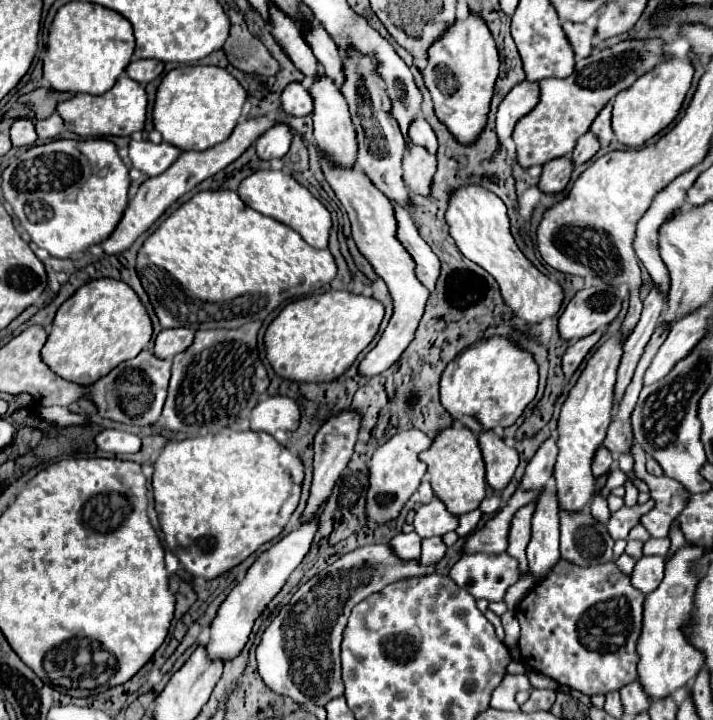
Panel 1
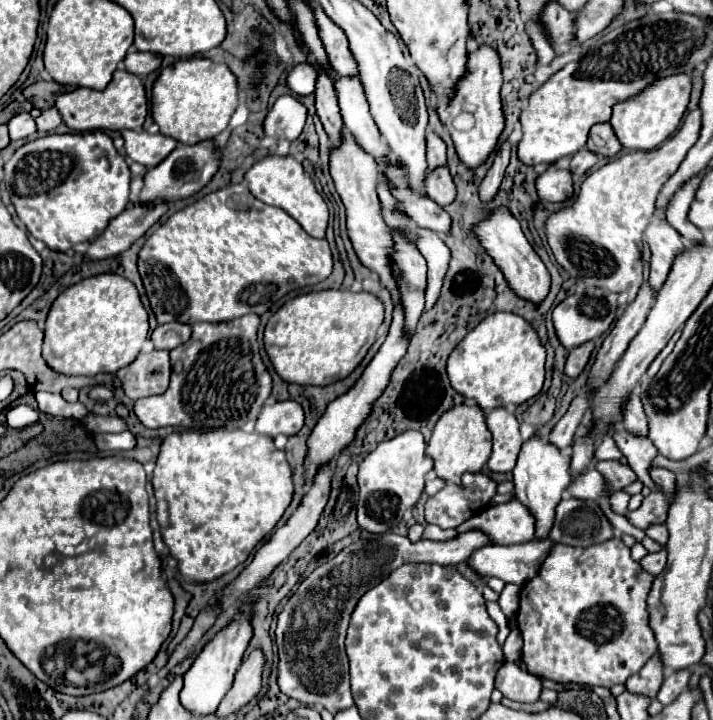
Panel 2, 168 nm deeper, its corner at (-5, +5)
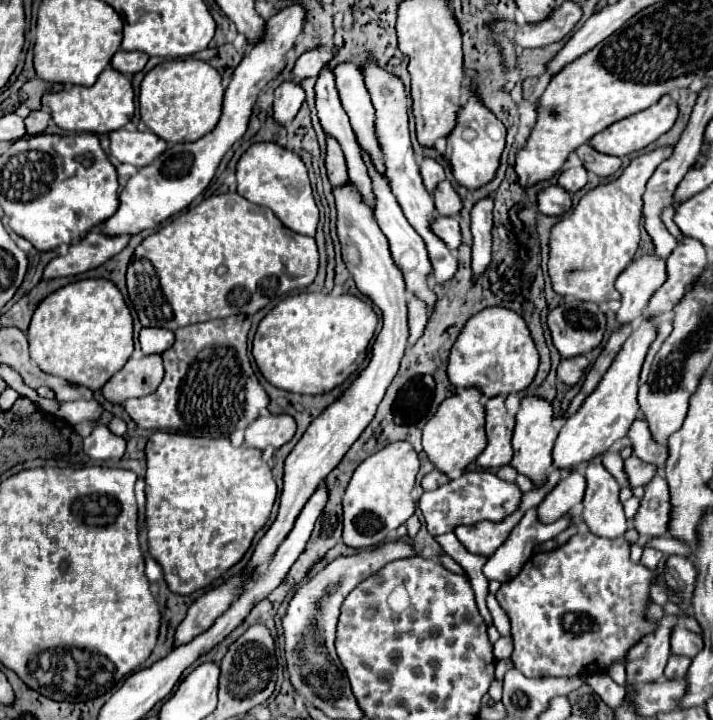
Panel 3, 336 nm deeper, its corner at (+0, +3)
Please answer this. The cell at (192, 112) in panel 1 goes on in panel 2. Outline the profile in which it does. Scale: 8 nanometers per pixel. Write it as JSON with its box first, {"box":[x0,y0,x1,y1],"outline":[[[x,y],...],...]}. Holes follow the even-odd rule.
{"box":[152,58,238,144],"outline":[[[188,58],[162,70],[152,90],[152,118],[160,126],[164,136],[172,136],[184,144],[200,144],[204,140],[214,140],[222,130],[228,128],[230,118],[238,106],[238,84],[236,76],[226,64],[214,64],[208,58]]]}

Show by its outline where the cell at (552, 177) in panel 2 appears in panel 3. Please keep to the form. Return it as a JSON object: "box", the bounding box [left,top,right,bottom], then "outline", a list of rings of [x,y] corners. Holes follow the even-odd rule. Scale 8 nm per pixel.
{"box":[537,186,571,216],"outline":[[[551,186],[539,192],[537,196],[539,212],[545,216],[563,216],[571,210],[571,196],[561,186]]]}

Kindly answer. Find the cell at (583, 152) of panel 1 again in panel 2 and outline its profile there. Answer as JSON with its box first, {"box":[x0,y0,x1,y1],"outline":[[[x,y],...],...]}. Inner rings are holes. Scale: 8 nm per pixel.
{"box":[570,148,598,176],"outline":[[[582,148],[580,152],[576,152],[576,154],[572,156],[570,172],[572,172],[574,176],[584,176],[596,162],[598,162],[598,156],[596,156],[592,150]]]}

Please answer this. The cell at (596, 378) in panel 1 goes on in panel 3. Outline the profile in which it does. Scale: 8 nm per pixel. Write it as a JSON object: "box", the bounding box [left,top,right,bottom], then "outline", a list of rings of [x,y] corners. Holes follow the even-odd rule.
{"box":[615,254,665,322],"outline":[[[645,254],[641,258],[633,258],[615,280],[615,288],[621,294],[617,322],[631,322],[641,316],[649,298],[665,282],[665,278],[665,260],[661,256]]]}

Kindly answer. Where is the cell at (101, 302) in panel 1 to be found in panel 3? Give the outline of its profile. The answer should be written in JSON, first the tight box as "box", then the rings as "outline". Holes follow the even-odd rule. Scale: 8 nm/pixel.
{"box":[29,278,133,390],"outline":[[[87,278],[49,294],[35,310],[29,330],[29,354],[47,374],[99,390],[133,352],[133,318],[123,294],[111,280]]]}

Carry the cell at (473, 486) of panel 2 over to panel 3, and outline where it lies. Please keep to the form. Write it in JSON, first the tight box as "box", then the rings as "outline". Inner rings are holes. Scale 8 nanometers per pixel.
{"box":[419,470,521,536],"outline":[[[479,470],[479,472],[463,472],[463,476],[451,480],[437,490],[425,492],[419,500],[419,508],[425,516],[425,524],[431,536],[439,536],[445,532],[453,532],[461,524],[477,524],[481,520],[501,522],[519,510],[521,504],[521,488],[515,482],[505,482],[497,478],[497,474]]]}

